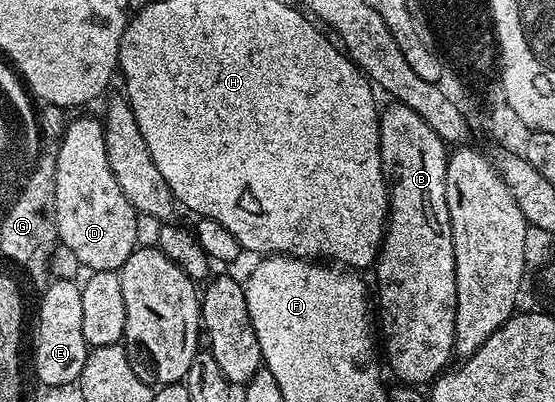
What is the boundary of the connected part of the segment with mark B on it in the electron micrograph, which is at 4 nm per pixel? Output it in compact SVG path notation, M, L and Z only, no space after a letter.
M399 102L389 103L389 108L386 107L380 113L380 157L382 158L382 170L384 171L384 178L388 181L388 227L384 229L384 241L380 244L380 254L376 257L374 265L374 273L376 272L376 280L380 283L380 304L384 307L384 328L388 331L388 360L386 356L386 364L392 367L392 372L397 376L397 381L403 382L405 385L413 386L428 386L437 376L441 375L449 367L450 361L453 359L453 348L455 346L455 310L456 310L456 280L455 280L455 258L454 258L454 242L451 238L451 218L450 210L447 209L446 204L446 176L447 176L447 164L449 160L449 149L444 143L444 139L434 130L430 130L430 126L426 126L425 120L420 115L414 114L414 110L410 110L410 106Z

